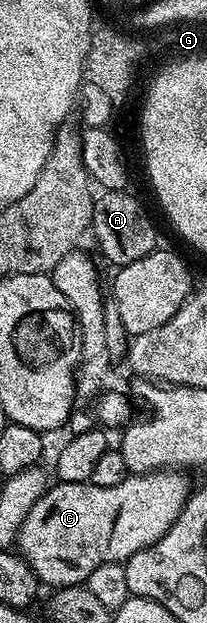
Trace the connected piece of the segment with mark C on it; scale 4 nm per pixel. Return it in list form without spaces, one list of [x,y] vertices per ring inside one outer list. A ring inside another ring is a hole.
[[[162,469],[159,471],[149,471],[145,475],[130,474],[123,481],[119,481],[119,485],[111,485],[104,487],[103,485],[95,485],[94,483],[62,483],[54,482],[49,490],[43,493],[43,497],[39,497],[39,501],[35,501],[35,505],[31,505],[31,513],[27,513],[27,521],[23,521],[21,533],[17,537],[16,546],[19,548],[21,558],[27,561],[27,565],[37,575],[38,580],[42,584],[45,583],[49,589],[60,589],[62,587],[75,587],[84,584],[87,577],[91,577],[91,572],[99,569],[99,565],[107,565],[108,563],[124,563],[135,553],[139,553],[139,549],[147,549],[155,541],[159,541],[159,537],[163,537],[163,533],[167,533],[167,529],[171,529],[171,525],[179,517],[179,513],[183,509],[183,505],[189,500],[191,494],[191,486],[189,487],[188,474],[182,473],[177,469]]]

